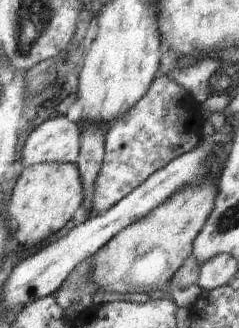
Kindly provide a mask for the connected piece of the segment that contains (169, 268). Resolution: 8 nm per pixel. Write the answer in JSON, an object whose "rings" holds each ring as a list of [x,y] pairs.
{"rings":[[[217,179],[185,187],[140,221],[119,231],[92,256],[95,260],[90,280],[93,288],[112,293],[149,293],[165,288],[192,254],[193,241],[213,210],[216,194]]]}

